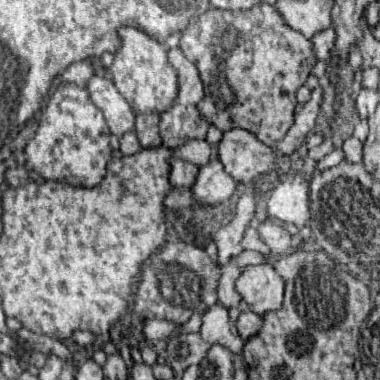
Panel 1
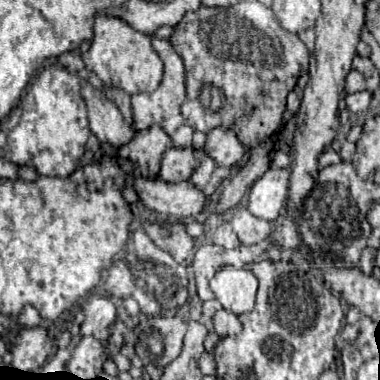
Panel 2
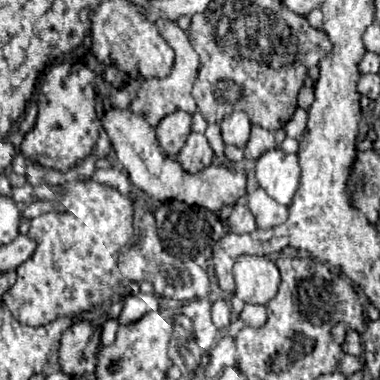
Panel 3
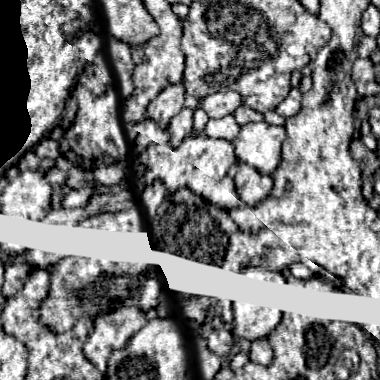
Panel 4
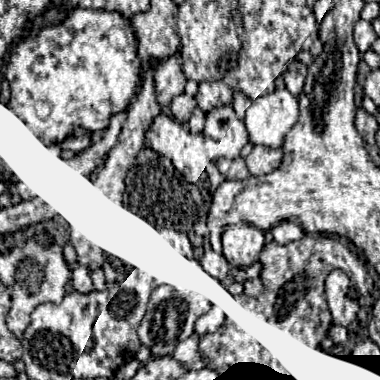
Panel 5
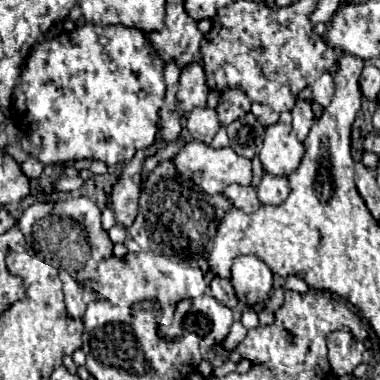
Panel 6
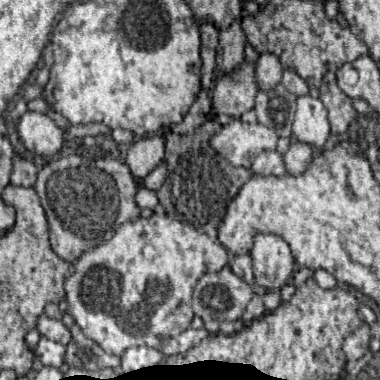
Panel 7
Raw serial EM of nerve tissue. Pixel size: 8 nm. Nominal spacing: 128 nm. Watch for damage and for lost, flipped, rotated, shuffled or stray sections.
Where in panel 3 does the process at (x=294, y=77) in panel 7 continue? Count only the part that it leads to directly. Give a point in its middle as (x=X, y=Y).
(x=262, y=141)

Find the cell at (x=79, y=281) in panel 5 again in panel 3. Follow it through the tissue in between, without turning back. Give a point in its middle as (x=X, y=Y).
(x=134, y=307)

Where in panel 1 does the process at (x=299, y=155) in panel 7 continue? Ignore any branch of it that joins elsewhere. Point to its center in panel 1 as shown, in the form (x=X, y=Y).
(x=277, y=238)

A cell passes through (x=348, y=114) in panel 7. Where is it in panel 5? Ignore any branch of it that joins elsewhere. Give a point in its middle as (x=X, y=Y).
(x=295, y=78)

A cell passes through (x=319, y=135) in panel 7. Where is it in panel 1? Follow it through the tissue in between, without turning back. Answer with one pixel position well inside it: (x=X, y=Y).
(x=289, y=203)

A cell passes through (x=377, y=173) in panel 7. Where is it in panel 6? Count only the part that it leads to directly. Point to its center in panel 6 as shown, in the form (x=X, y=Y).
(x=366, y=179)

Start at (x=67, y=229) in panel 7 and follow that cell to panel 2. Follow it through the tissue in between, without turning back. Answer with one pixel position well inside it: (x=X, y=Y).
(x=32, y=349)

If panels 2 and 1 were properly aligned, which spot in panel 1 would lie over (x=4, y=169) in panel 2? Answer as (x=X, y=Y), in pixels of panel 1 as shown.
(x=25, y=180)

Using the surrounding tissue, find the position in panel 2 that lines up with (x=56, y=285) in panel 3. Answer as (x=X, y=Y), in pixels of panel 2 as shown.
(x=23, y=267)

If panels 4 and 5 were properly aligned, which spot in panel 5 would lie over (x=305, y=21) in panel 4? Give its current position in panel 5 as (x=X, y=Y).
(x=289, y=8)

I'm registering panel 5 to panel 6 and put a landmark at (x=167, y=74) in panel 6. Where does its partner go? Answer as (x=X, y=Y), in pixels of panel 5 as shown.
(x=153, y=45)

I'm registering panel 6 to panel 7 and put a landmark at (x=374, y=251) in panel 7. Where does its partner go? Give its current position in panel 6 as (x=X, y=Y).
(x=355, y=263)

